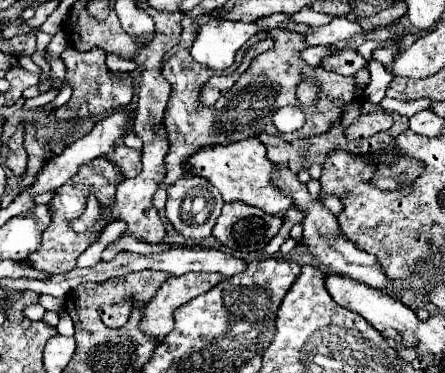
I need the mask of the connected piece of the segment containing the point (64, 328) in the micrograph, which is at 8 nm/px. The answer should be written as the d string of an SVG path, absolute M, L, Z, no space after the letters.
M60 311L59 316L59 323L56 326L58 333L64 336L74 336L74 325L70 316L64 311Z

